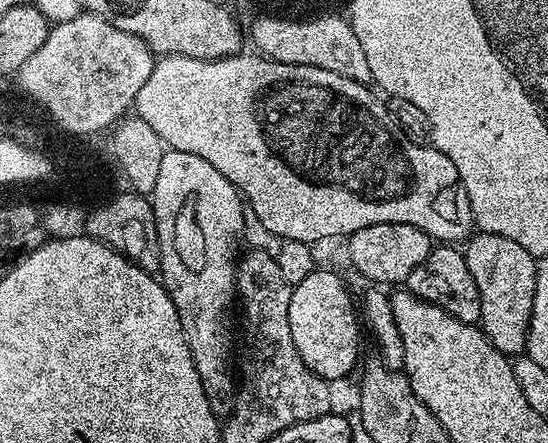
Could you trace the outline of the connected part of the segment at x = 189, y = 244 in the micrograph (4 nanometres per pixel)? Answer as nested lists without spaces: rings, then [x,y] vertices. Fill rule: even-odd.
[[[167,148],[160,159],[160,172],[156,179],[156,187],[152,194],[154,218],[156,219],[156,235],[160,243],[160,280],[168,291],[172,303],[176,307],[176,315],[180,315],[180,323],[184,327],[184,339],[188,339],[188,351],[192,351],[192,363],[196,367],[196,375],[200,375],[200,383],[204,383],[204,395],[208,395],[208,403],[212,407],[214,416],[219,419],[229,417],[234,409],[234,377],[230,374],[230,360],[234,357],[234,309],[236,313],[236,262],[239,260],[238,236],[242,233],[242,209],[244,213],[244,198],[231,181],[224,179],[208,159],[200,159],[200,155],[192,155],[188,151]]]

